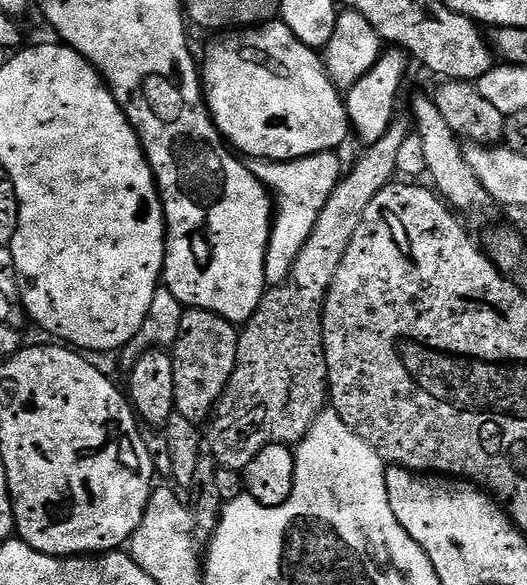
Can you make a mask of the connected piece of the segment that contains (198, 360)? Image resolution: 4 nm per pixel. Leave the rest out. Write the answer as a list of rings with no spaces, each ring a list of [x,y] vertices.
[[[188,309],[183,315],[179,339],[173,347],[175,360],[175,408],[185,420],[203,424],[217,407],[237,366],[240,331],[208,310]]]

